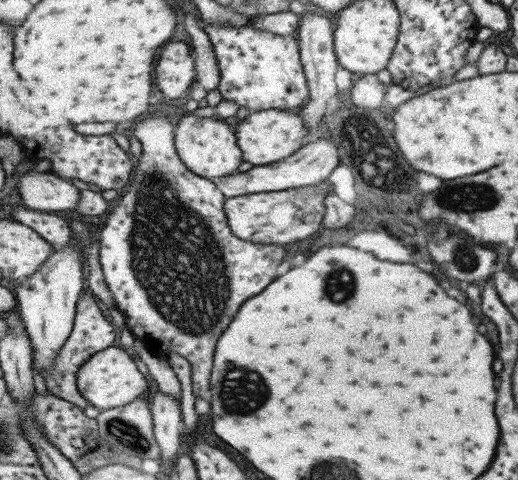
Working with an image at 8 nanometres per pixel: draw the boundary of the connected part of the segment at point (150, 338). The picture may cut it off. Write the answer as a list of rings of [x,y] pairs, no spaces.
[[[155,111],[150,113],[148,117],[144,117],[140,123],[134,127],[134,135],[142,142],[144,151],[142,151],[142,157],[138,159],[138,166],[135,169],[135,175],[132,177],[130,187],[117,206],[113,209],[109,215],[107,222],[101,229],[99,236],[100,243],[100,264],[103,271],[104,281],[112,293],[114,307],[125,317],[125,323],[128,330],[134,335],[135,338],[144,340],[150,349],[150,351],[159,354],[160,356],[170,355],[170,353],[178,353],[185,357],[190,363],[192,363],[192,369],[194,372],[193,383],[194,391],[197,397],[208,399],[212,401],[212,369],[214,369],[214,355],[216,355],[216,343],[220,341],[220,337],[224,335],[224,331],[230,327],[230,323],[234,321],[234,315],[240,311],[240,307],[252,297],[252,295],[260,295],[274,279],[280,277],[278,273],[278,267],[286,261],[286,249],[279,244],[263,244],[256,243],[252,240],[244,240],[240,236],[232,232],[230,227],[230,220],[228,220],[228,212],[226,211],[226,194],[224,190],[214,182],[214,180],[202,177],[193,171],[188,169],[188,166],[184,164],[184,160],[178,154],[176,149],[174,132],[174,125],[172,121],[164,115],[161,111]]]

